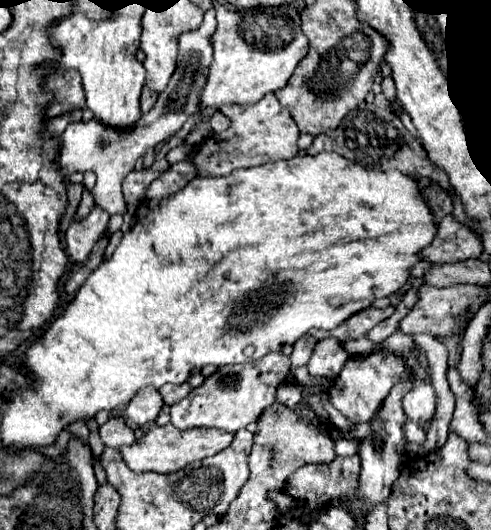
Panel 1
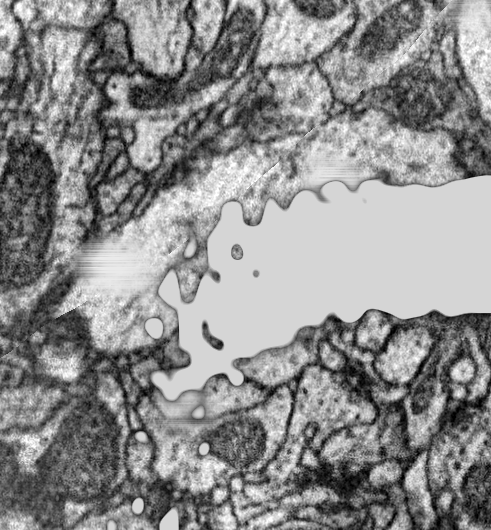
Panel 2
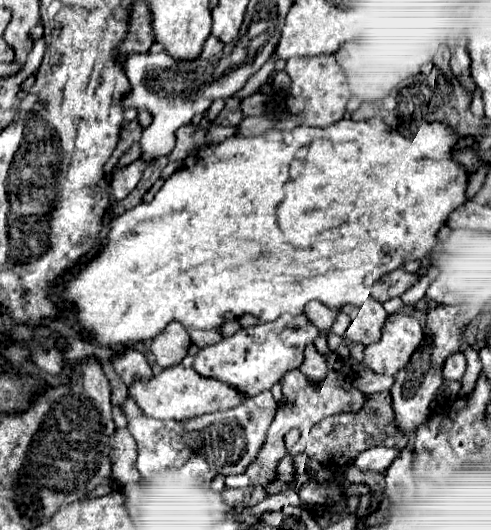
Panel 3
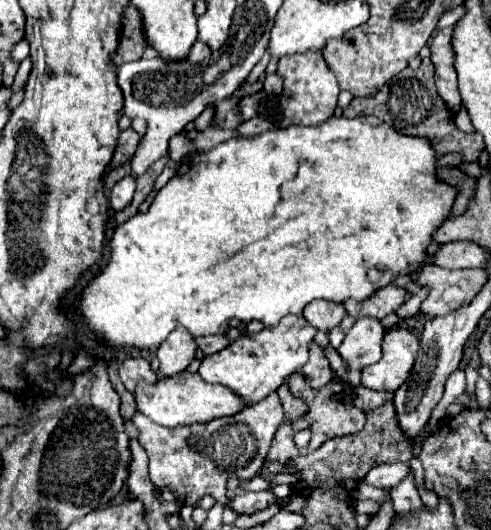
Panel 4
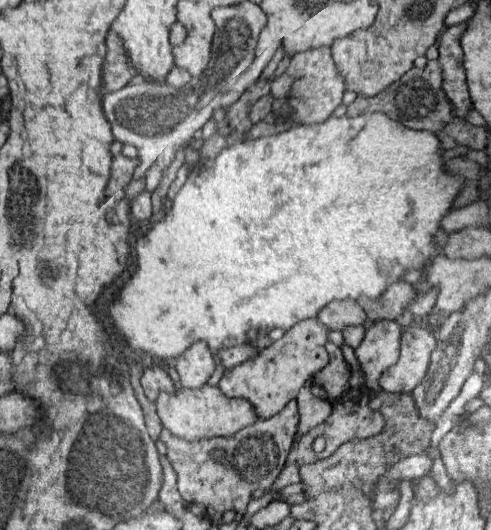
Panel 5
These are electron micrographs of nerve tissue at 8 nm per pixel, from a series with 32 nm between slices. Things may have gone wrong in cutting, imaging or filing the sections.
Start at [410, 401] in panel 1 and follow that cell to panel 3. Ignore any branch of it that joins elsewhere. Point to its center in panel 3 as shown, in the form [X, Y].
[457, 365]

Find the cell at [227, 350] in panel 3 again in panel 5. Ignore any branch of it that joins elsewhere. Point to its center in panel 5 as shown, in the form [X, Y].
[273, 379]

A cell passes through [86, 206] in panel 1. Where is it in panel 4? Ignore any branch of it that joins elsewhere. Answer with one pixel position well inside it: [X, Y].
[115, 176]

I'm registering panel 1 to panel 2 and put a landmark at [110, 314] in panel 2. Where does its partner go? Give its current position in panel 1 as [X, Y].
[77, 372]

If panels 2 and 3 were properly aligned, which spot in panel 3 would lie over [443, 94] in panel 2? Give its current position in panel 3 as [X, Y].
[449, 86]

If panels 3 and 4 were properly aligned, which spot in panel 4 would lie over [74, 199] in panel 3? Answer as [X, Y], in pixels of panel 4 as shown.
[71, 212]

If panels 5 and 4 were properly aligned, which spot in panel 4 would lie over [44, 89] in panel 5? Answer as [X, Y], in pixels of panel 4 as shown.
[62, 56]

